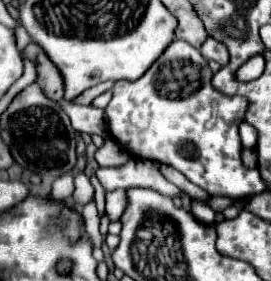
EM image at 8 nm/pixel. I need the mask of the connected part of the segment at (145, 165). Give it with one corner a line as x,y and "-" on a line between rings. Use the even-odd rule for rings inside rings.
132,158
130,162
126,162
124,166
118,166
118,168
98,168
96,176
106,192
112,192
118,188
128,190
128,188
142,186
142,188
154,188
160,194
170,196
170,198
180,196
180,190
174,184
170,184
160,174
160,170
154,168
154,164
150,160

